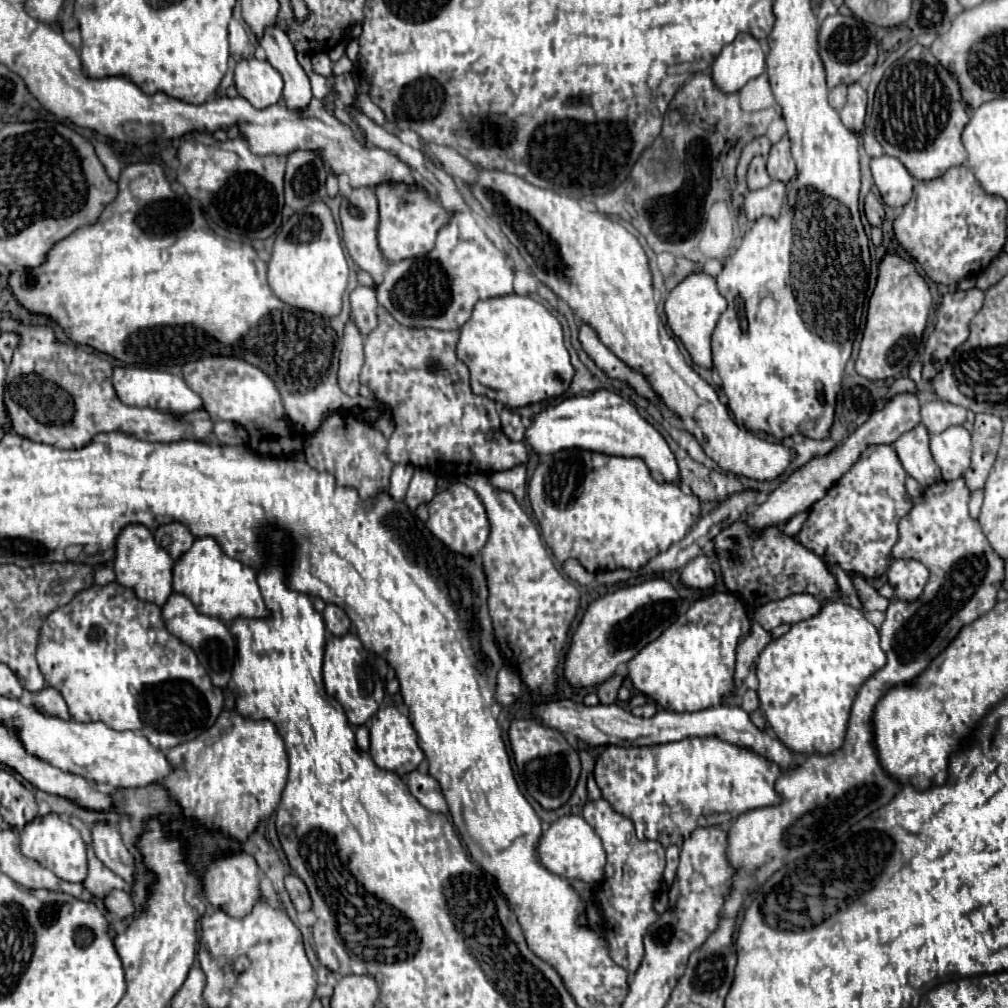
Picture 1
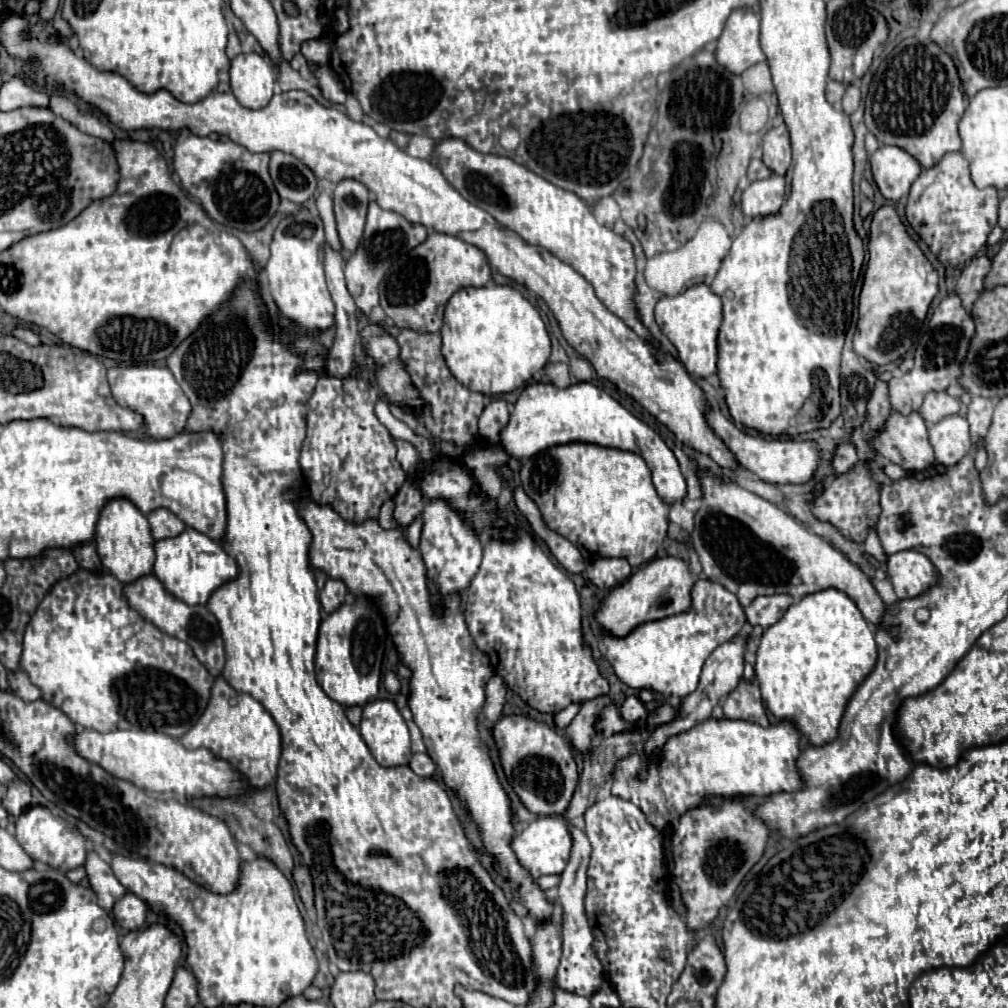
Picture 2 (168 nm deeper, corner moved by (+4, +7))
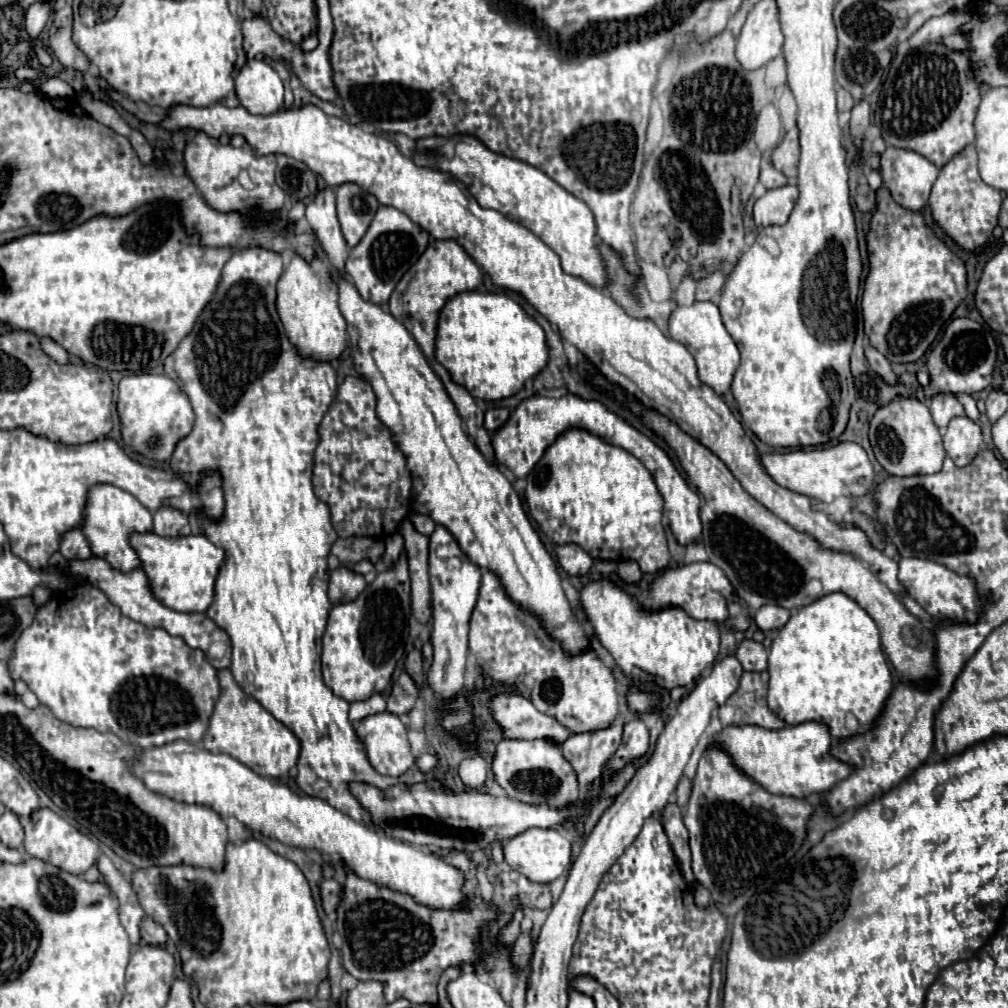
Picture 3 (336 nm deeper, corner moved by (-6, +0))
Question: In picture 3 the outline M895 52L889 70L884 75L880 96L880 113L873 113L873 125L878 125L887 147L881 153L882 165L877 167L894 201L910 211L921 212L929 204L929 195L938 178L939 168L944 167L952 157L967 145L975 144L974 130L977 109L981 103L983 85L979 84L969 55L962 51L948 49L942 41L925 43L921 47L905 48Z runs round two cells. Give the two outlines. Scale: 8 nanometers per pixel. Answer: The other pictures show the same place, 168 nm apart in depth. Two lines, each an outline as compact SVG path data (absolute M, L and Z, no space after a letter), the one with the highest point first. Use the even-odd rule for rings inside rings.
M942 41L925 43L921 47L905 48L895 52L889 70L884 75L880 96L880 113L873 113L873 125L878 125L887 146L916 151L942 168L967 145L975 144L974 130L977 109L981 103L983 85L979 84L969 55L948 49Z
M887 146L879 159L882 159L882 165L878 164L877 167L883 177L883 187L890 191L898 205L915 212L921 212L928 206L929 195L939 175L939 167L916 151L892 146Z

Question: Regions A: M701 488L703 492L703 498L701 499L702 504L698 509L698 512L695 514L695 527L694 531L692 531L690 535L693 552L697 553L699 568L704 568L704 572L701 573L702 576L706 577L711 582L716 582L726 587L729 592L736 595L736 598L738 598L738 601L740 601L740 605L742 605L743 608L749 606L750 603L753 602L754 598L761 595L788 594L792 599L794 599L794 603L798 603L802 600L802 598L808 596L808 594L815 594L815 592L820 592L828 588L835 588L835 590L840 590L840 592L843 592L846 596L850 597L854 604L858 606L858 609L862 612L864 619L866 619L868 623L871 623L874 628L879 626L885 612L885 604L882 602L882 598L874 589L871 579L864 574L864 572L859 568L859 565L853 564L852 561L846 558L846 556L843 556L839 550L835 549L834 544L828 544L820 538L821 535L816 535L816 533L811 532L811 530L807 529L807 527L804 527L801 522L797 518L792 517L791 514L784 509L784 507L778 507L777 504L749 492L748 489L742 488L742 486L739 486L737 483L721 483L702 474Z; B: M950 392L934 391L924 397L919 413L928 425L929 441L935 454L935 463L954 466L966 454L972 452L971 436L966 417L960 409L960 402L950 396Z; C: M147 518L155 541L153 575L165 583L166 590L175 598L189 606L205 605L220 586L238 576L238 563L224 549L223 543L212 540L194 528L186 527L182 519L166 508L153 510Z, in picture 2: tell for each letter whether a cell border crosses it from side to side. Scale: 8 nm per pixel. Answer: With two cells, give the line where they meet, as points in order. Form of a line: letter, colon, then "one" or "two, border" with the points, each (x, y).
A: one
B: two, border (961, 413), (946, 415), (928, 426)
C: two, border (187, 527), (178, 535), (166, 537), (155, 542)

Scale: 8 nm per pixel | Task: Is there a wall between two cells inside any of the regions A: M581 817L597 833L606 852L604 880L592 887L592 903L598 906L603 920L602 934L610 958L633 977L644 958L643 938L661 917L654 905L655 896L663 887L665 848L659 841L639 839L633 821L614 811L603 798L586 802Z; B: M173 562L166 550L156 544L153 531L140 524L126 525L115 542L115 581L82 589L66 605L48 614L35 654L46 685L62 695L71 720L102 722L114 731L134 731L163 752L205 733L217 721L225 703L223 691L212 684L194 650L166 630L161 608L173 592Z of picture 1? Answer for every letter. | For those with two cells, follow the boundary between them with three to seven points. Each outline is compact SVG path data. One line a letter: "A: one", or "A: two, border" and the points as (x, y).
A: one
B: two, border (115, 579), (119, 584), (130, 588), (143, 600), (153, 602), (161, 607)

